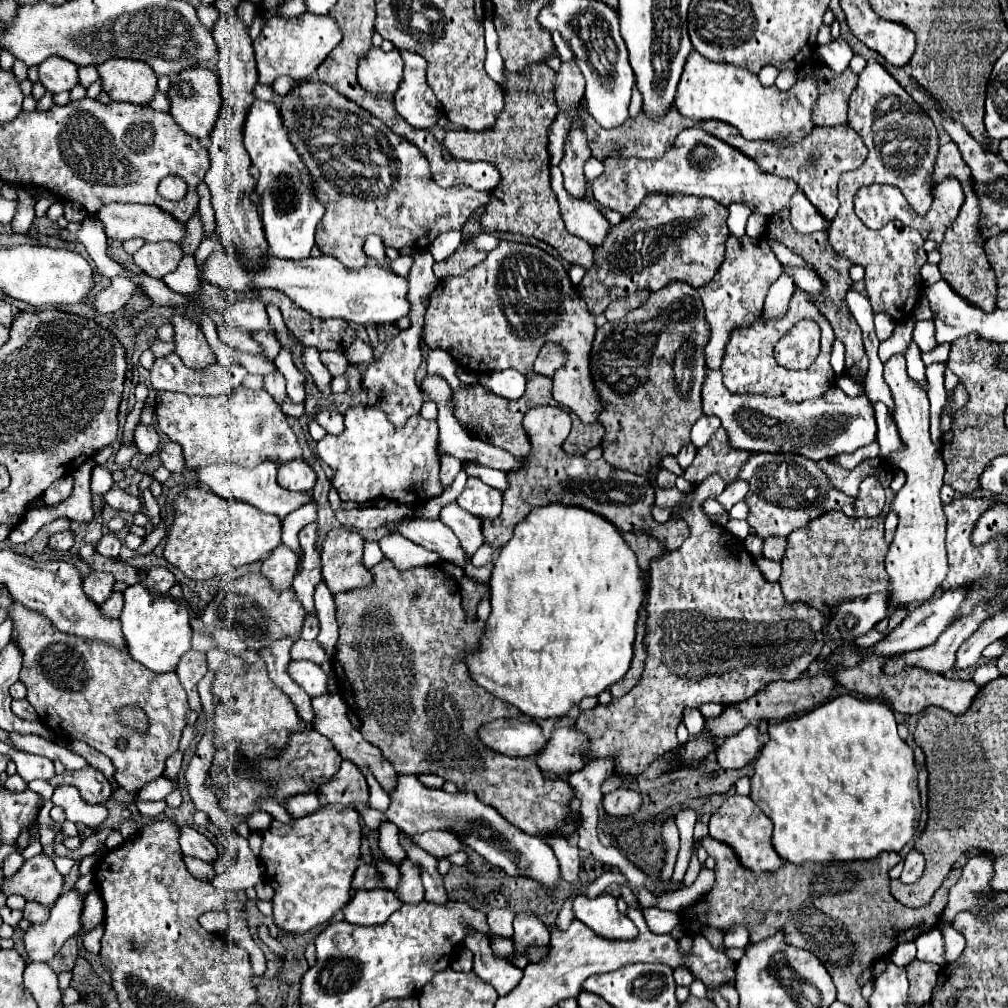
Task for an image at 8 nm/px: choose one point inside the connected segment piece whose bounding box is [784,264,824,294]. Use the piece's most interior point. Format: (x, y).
(806, 279)

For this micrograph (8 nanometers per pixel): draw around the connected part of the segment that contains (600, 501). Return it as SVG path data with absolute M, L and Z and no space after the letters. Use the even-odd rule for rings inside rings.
M558 406L532 408L524 416L522 426L530 438L532 450L522 460L522 466L518 470L506 472L508 488L504 490L502 514L494 518L494 522L482 522L482 534L486 534L484 544L490 544L494 546L494 550L500 550L512 538L512 530L520 522L522 504L534 508L534 506L554 504L554 502L580 506L584 510L600 514L602 518L612 522L620 532L648 530L654 538L662 540L668 550L680 548L682 542L690 536L690 529L683 519L668 520L666 524L658 524L652 518L650 506L654 504L654 488L646 484L646 478L626 470L612 468L602 458L590 462L584 456L568 456L562 450L562 442L568 437L572 427L568 410L562 410Z

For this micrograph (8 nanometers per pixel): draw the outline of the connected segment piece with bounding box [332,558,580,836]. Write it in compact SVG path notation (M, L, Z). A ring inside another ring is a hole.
M382 558L382 562L372 568L372 576L376 582L370 586L334 596L340 636L332 658L332 670L338 680L338 692L362 722L364 738L380 748L382 756L398 774L438 774L444 780L452 780L460 792L476 794L484 804L494 806L510 824L520 826L520 830L528 834L576 834L580 826L574 824L576 816L570 814L574 792L566 780L546 778L534 764L534 758L494 754L476 738L476 730L482 724L502 716L518 718L520 710L486 692L468 676L470 672L462 658L468 650L478 646L484 624L480 620L468 622L454 578L436 564L396 570L388 558Z

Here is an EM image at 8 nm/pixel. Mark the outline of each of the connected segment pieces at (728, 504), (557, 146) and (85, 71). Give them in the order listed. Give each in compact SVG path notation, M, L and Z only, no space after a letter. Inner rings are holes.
M732 482L732 484L728 484L726 488L724 488L724 492L716 498L726 510L730 510L736 502L740 502L744 496L746 496L746 492L748 492L748 484L746 482Z
M558 114L558 118L554 120L554 124L548 130L548 154L550 154L550 162L558 164L564 152L564 138L570 130L570 118L566 114Z
M82 66L78 70L78 84L88 88L90 84L94 84L98 80L98 74L96 74L96 66Z

